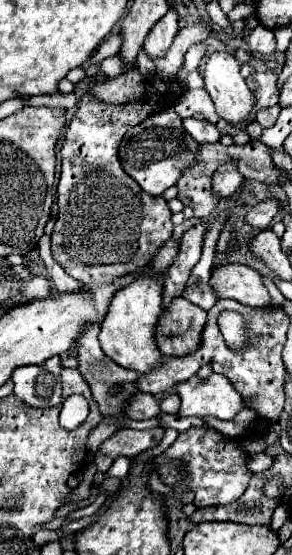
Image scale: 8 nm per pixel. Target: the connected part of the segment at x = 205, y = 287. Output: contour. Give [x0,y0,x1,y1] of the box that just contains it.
[183,215,225,311]

